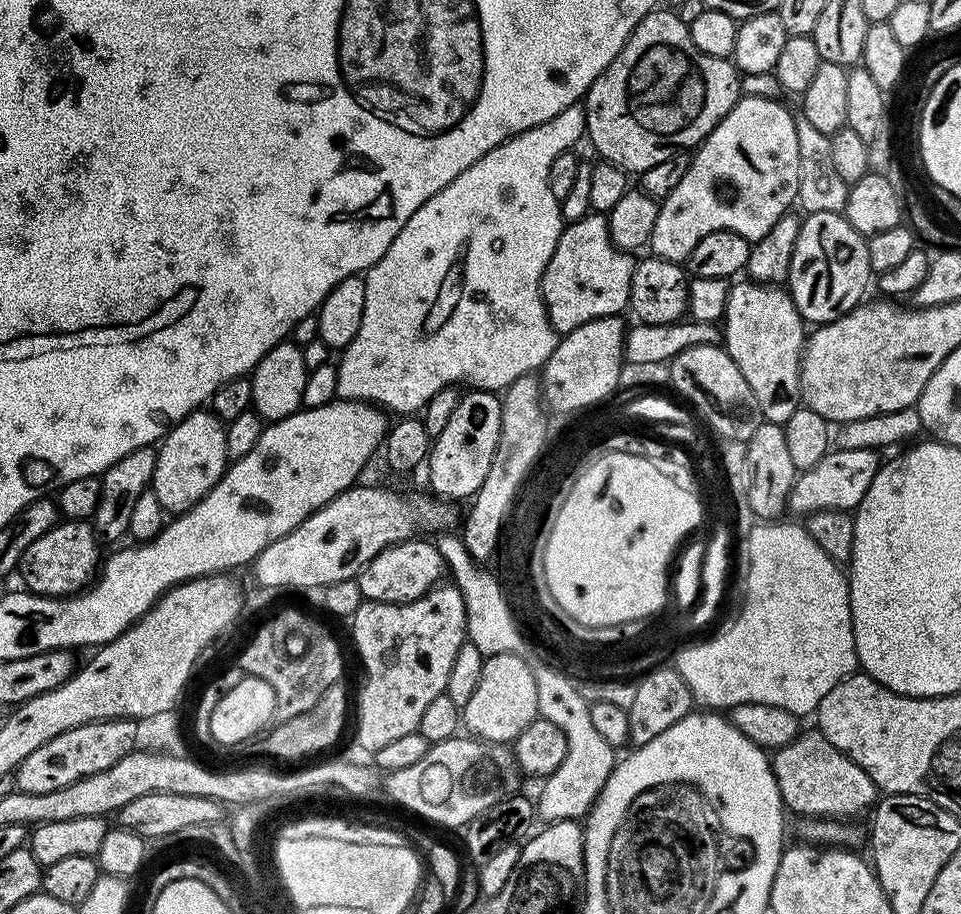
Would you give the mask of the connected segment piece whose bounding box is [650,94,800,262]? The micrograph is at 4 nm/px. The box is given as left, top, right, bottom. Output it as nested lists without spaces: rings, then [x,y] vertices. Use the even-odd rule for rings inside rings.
[[[741,95],[730,114],[726,114],[726,118],[718,122],[703,144],[695,149],[682,182],[678,182],[672,193],[664,197],[658,222],[654,222],[651,251],[663,260],[684,262],[690,250],[694,250],[694,246],[698,246],[706,234],[714,234],[714,230],[734,230],[734,234],[742,234],[742,238],[750,242],[761,240],[770,226],[774,226],[774,222],[778,222],[778,218],[782,218],[797,203],[799,180],[798,137],[795,134],[793,113],[776,100]]]

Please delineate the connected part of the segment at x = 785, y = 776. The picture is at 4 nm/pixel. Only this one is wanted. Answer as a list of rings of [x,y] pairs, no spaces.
[[[819,730],[811,731],[801,731],[799,736],[786,746],[775,749],[770,756],[785,809],[789,813],[797,812],[800,818],[855,821],[855,816],[862,815],[864,811],[867,813],[877,803],[876,784],[862,766],[830,746]]]

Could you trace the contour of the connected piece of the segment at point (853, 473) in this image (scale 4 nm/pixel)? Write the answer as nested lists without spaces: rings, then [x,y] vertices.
[[[849,448],[846,452],[848,460],[844,460],[843,455],[845,456],[843,451],[829,450],[822,462],[817,462],[815,466],[810,466],[810,470],[797,475],[788,499],[789,513],[797,512],[801,518],[807,518],[818,508],[852,512],[858,507],[862,498],[866,498],[870,482],[874,482],[874,474],[878,474],[882,456],[874,448]]]

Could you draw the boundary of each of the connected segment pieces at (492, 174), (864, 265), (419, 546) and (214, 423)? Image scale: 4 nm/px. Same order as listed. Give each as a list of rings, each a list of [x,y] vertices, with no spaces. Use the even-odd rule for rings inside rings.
[[[575,104],[562,110],[562,114],[550,118],[550,122],[542,122],[542,126],[534,126],[530,130],[511,136],[509,140],[490,150],[481,160],[474,162],[470,170],[462,170],[462,174],[458,174],[458,178],[450,182],[450,186],[438,190],[434,198],[430,198],[422,206],[418,206],[418,210],[414,210],[410,222],[406,222],[406,226],[398,230],[398,238],[390,242],[390,250],[386,250],[386,254],[382,254],[382,258],[378,258],[375,266],[368,269],[364,276],[366,306],[362,310],[362,326],[358,326],[354,342],[342,349],[341,356],[344,357],[338,360],[336,394],[339,399],[365,400],[367,404],[375,404],[389,413],[416,414],[428,405],[430,398],[434,398],[438,390],[443,388],[472,384],[468,386],[500,394],[510,386],[510,382],[543,369],[550,354],[554,354],[558,334],[550,326],[550,318],[546,314],[546,306],[540,293],[540,283],[546,270],[546,262],[550,262],[550,254],[554,254],[554,246],[558,246],[558,238],[566,227],[564,219],[560,217],[560,201],[554,198],[554,194],[550,194],[550,162],[554,162],[558,154],[577,147],[575,144],[582,140],[586,132],[585,122],[586,114],[583,107]]]
[[[838,212],[807,213],[801,219],[786,291],[800,317],[809,325],[829,324],[854,310],[865,299],[868,276],[872,275],[867,239],[846,222],[844,215]]]
[[[413,538],[374,554],[374,558],[370,558],[367,566],[360,571],[358,579],[365,601],[373,604],[409,604],[437,587],[445,576],[444,559],[435,543],[428,538]]]
[[[197,410],[182,418],[174,427],[168,429],[167,436],[159,441],[156,448],[156,469],[152,475],[150,490],[162,502],[165,513],[179,514],[188,512],[199,500],[206,498],[210,490],[222,479],[230,461],[226,454],[226,424],[219,420],[211,410]]]

